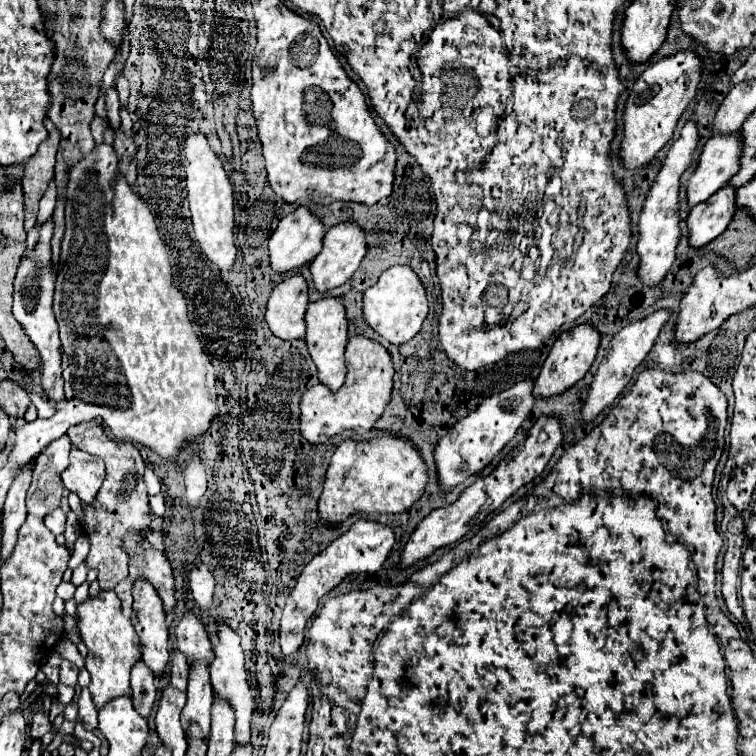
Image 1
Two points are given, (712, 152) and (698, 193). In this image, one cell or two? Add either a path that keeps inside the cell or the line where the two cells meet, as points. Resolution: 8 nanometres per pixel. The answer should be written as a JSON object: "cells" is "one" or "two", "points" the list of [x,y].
{"cells":"one","points":[[711,173]]}

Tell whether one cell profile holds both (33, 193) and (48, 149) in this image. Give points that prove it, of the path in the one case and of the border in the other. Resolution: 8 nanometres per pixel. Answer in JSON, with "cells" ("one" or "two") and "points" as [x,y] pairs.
{"cells":"one","points":[[44,171]]}

